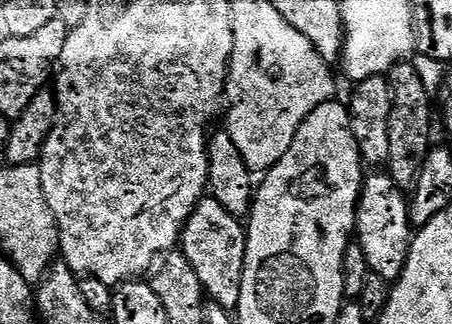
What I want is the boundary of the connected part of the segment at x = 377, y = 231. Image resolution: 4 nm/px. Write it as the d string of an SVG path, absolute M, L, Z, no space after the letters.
M374 171L362 182L362 196L358 198L356 244L364 251L371 274L382 276L387 283L397 281L404 271L410 254L412 226L410 207L403 190L396 187L389 172Z

